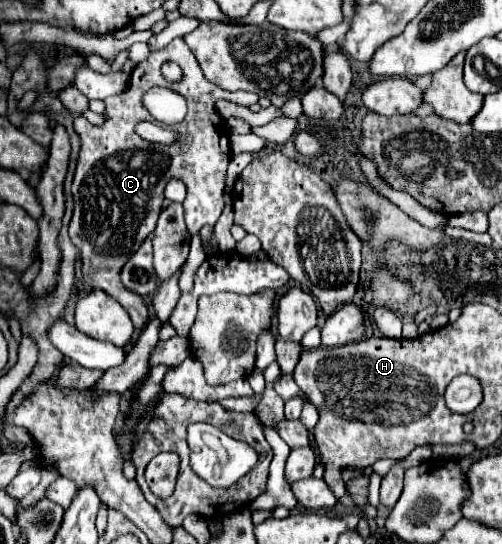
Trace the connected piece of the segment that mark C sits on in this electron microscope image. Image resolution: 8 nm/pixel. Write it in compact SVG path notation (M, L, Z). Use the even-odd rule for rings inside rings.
M174 38L166 48L152 52L148 60L132 70L126 92L104 102L104 126L92 126L84 116L74 118L74 130L80 136L80 154L72 182L74 214L68 234L80 252L84 282L92 288L102 288L116 298L126 308L136 328L146 324L148 308L138 294L124 288L120 282L120 268L154 230L164 200L164 184L174 176L186 182L188 196L184 200L184 214L190 236L198 234L202 226L214 226L224 210L224 174L232 152L228 146L226 122L214 112L214 102L220 98L246 108L258 102L258 94L228 92L212 86L212 82L204 78L204 72L188 44L182 38ZM164 62L176 62L182 68L184 78L180 82L168 82L160 70ZM152 86L176 88L180 94L190 94L186 118L172 126L182 138L172 146L150 144L134 132L138 120L152 120L142 104L142 96Z

